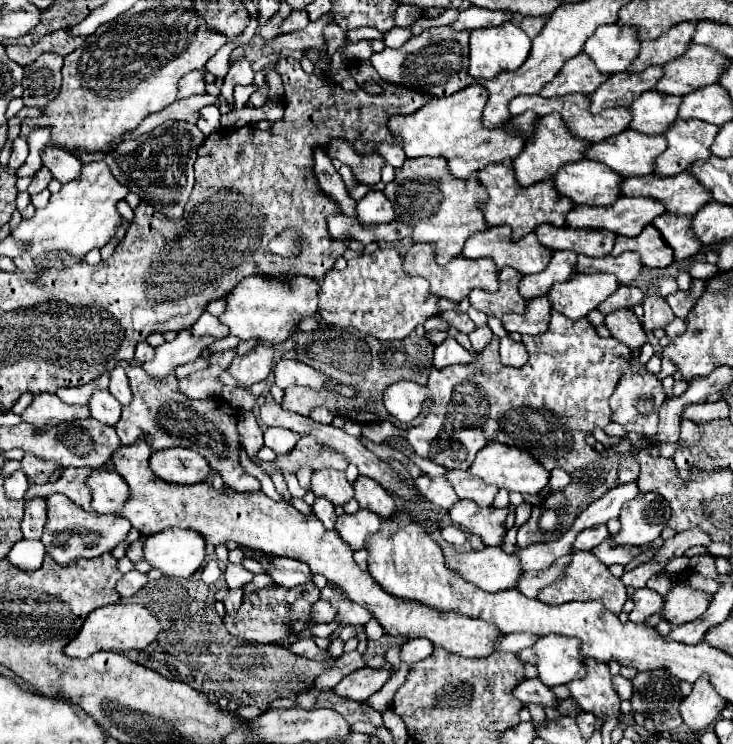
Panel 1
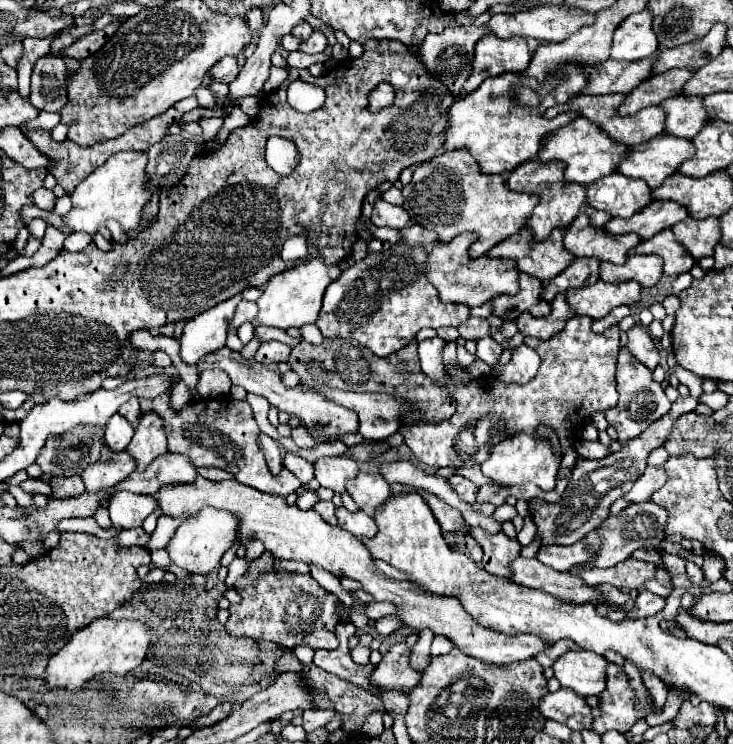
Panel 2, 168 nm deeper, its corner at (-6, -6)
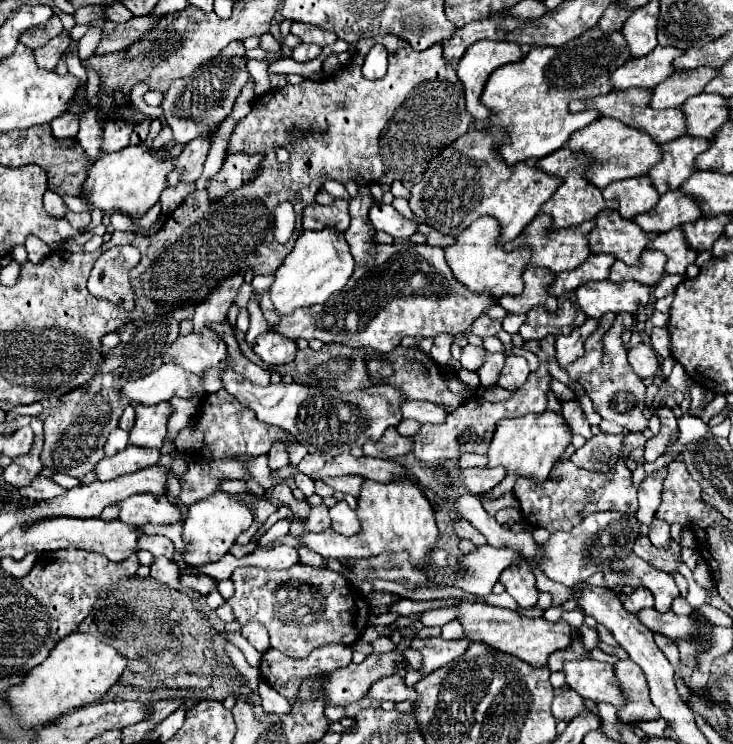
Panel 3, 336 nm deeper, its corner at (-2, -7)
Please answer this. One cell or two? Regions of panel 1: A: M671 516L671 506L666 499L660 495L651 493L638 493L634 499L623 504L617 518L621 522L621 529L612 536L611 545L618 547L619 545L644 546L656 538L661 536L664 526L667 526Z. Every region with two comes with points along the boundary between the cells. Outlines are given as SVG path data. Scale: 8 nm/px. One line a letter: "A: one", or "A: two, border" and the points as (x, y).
A: one

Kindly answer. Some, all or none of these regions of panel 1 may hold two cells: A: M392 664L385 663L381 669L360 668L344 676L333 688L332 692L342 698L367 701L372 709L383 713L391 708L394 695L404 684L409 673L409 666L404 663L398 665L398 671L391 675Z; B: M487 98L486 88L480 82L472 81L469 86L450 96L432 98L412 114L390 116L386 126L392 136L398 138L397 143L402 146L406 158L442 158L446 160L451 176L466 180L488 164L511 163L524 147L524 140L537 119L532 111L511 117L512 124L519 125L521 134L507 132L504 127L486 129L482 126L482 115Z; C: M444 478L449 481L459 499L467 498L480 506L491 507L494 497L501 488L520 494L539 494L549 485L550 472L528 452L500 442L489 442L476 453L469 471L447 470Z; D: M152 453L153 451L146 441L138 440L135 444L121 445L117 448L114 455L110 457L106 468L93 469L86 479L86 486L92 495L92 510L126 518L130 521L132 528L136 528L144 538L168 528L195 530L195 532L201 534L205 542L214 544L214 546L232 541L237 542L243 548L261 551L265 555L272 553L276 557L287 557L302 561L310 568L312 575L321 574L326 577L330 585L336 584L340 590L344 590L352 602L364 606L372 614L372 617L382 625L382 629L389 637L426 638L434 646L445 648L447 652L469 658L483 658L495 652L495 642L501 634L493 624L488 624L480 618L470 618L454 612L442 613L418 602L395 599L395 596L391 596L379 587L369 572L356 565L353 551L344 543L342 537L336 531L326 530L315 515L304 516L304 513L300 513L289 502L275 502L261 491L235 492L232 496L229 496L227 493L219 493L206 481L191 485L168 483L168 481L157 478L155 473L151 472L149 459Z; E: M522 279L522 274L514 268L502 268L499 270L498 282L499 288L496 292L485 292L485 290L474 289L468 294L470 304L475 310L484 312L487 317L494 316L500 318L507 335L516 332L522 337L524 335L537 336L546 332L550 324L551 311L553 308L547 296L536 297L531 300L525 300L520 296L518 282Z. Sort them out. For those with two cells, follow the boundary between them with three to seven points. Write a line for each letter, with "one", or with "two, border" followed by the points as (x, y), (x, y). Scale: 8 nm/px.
A: two, border (391, 675), (383, 686), (367, 700)
B: one
C: two, border (468, 471), (485, 483), (492, 484), (498, 489)
D: two, border (106, 467), (112, 468), (121, 477), (129, 491), (128, 498), (115, 513)
E: two, border (527, 300), (524, 309), (520, 313), (507, 312), (499, 317)

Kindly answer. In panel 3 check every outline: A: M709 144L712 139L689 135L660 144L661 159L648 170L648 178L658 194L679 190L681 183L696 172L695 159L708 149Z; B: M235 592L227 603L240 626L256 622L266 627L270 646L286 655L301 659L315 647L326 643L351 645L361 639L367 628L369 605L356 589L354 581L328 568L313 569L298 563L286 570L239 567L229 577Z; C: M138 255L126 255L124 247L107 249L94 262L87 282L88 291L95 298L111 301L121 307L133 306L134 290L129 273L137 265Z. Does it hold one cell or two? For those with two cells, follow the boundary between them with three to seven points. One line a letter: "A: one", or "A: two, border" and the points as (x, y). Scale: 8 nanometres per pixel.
A: one
B: one
C: one

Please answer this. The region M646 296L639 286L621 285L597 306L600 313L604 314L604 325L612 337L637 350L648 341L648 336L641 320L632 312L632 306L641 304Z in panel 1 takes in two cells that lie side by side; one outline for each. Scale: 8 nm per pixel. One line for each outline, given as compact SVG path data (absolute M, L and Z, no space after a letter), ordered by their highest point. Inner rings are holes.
M633 284L621 285L615 289L615 292L609 298L602 301L597 306L597 309L603 314L613 312L613 310L621 310L622 308L632 309L635 304L641 304L646 296L647 294L642 293L642 289L639 286Z
M622 308L604 314L604 325L613 338L633 349L641 349L648 341L647 332L643 330L641 320L632 309Z

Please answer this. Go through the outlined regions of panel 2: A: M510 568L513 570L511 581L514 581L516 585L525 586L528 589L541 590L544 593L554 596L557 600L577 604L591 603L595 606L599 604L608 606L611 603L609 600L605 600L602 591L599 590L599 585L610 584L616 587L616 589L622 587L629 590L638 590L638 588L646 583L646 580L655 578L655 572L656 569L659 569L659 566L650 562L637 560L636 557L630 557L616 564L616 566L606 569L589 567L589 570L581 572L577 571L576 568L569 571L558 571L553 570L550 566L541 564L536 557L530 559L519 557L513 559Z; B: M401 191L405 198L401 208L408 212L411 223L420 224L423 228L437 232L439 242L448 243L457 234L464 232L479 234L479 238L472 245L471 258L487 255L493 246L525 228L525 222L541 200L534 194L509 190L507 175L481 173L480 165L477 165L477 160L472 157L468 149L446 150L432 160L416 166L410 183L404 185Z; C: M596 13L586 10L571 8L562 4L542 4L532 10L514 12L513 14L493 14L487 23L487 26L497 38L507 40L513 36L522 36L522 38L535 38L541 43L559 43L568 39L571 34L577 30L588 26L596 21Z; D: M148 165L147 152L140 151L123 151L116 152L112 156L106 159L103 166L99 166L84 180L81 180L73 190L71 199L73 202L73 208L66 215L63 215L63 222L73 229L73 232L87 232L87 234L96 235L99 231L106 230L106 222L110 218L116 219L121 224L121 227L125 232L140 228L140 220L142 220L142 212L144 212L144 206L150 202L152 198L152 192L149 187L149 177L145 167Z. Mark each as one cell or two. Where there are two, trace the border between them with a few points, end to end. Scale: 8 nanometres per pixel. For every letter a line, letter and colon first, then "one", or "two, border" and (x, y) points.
A: two, border (568, 571), (573, 574), (579, 574), (588, 584), (598, 587)
B: one
C: one
D: one

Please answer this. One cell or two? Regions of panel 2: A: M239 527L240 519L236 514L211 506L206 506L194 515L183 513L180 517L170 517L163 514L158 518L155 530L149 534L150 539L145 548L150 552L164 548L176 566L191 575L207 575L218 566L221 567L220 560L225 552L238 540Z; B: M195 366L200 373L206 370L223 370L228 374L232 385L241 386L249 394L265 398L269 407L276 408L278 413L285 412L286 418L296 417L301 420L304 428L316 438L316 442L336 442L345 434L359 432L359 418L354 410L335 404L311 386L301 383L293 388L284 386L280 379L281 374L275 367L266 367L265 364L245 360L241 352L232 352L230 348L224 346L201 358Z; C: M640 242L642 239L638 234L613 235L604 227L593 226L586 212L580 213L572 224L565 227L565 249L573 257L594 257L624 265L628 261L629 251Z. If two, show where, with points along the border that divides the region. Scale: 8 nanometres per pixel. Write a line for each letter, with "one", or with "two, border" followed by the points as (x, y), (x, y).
A: two, border (189, 515), (175, 530), (166, 543), (165, 548)
B: one
C: one

